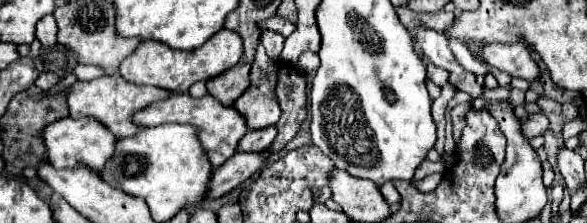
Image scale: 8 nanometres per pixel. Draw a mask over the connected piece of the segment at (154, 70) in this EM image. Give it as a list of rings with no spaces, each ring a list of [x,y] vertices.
[[[222,28],[218,34],[214,34],[206,44],[202,44],[198,50],[168,50],[162,42],[142,42],[122,64],[120,64],[120,76],[130,84],[150,84],[164,88],[168,92],[188,92],[188,88],[198,80],[210,80],[228,68],[236,66],[236,62],[242,56],[242,38],[238,32]]]

